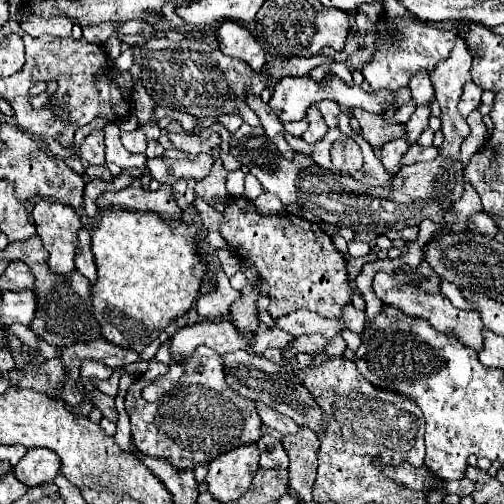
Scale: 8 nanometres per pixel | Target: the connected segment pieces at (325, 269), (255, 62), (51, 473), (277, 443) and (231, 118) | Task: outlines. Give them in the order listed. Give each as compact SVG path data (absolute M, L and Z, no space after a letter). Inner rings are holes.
M167 132L169 140L175 148L190 154L208 153L215 158L211 174L197 182L195 194L209 202L215 210L221 210L225 216L219 232L221 236L235 246L235 256L243 262L251 262L257 266L259 276L269 284L269 314L273 320L295 312L295 310L311 310L323 316L339 316L342 308L351 301L351 291L347 282L347 268L343 254L333 246L331 238L319 228L319 224L309 222L295 214L279 214L279 216L263 216L255 212L251 200L233 198L225 192L225 168L219 158L221 152L221 136L211 134L207 138L195 132Z
M225 20L225 24L221 24L215 34L217 34L221 52L225 52L227 56L245 60L253 70L261 72L265 64L265 52L245 26L233 20Z
M31 448L21 462L13 468L17 480L21 480L25 486L33 488L43 482L53 482L57 474L61 472L61 460L59 456L49 448Z
M263 434L261 440L257 442L257 448L261 452L261 468L287 468L289 466L289 458L281 446L281 440Z
M238 114L223 115L218 119L229 131L230 135L233 136L235 132L242 125L243 120Z

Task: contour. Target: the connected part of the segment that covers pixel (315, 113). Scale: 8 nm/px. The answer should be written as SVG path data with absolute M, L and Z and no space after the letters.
M311 104L311 106L307 108L307 122L309 122L309 128L307 128L307 132L301 136L301 138L307 140L307 142L315 142L315 140L323 138L325 132L329 130L327 124L325 124L325 120L323 120L323 116L321 116L321 112L319 112L319 108L317 108L315 104Z

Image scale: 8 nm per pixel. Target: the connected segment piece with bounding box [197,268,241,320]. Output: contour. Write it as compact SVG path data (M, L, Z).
M217 270L217 288L215 292L207 292L197 300L197 312L205 320L219 320L229 314L231 306L241 300L241 292L231 288L229 278L223 274L223 270Z

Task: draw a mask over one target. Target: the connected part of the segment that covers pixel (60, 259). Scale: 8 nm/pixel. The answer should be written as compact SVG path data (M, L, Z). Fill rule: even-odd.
M41 200L35 204L33 222L37 234L41 236L49 258L47 264L57 274L71 274L75 270L75 250L77 250L77 234L81 230L81 220L73 208L53 200Z

